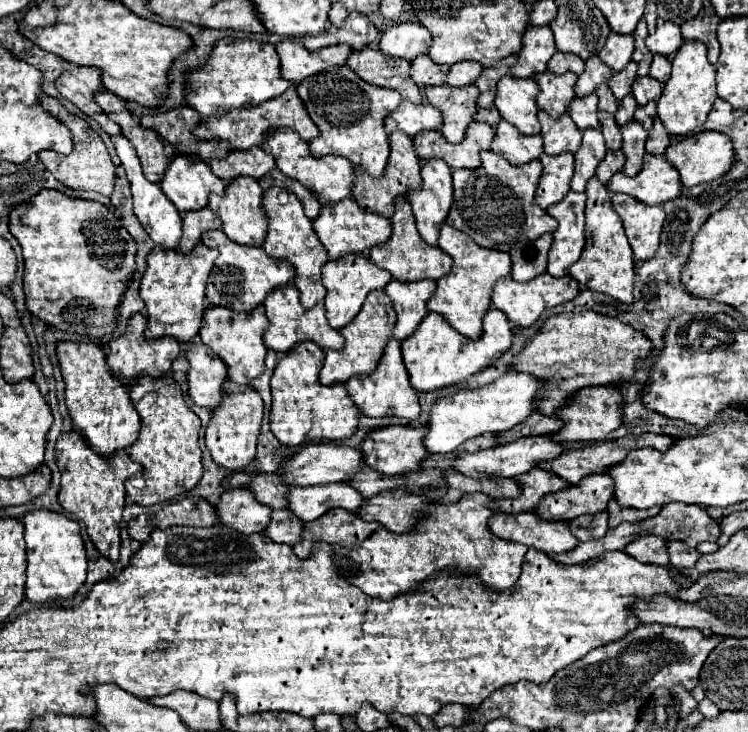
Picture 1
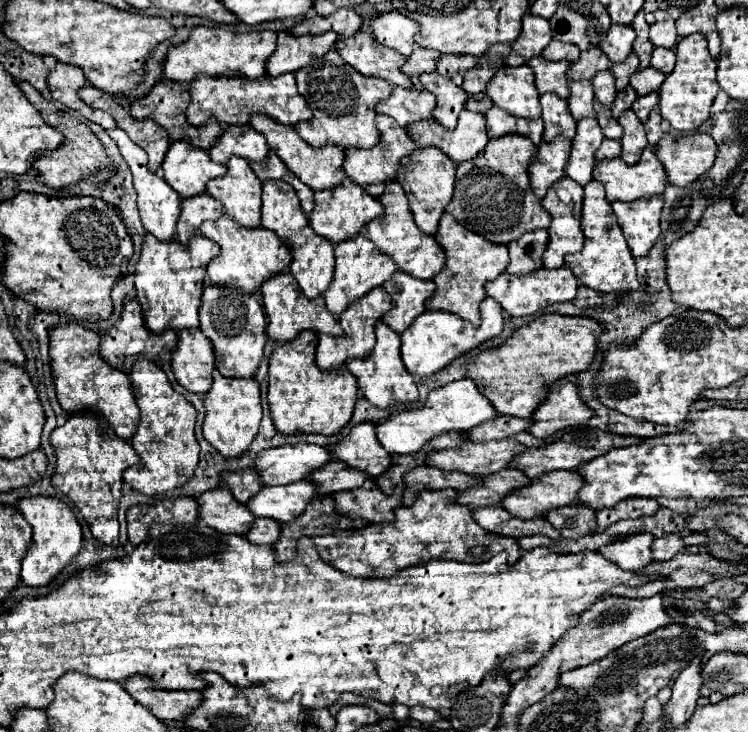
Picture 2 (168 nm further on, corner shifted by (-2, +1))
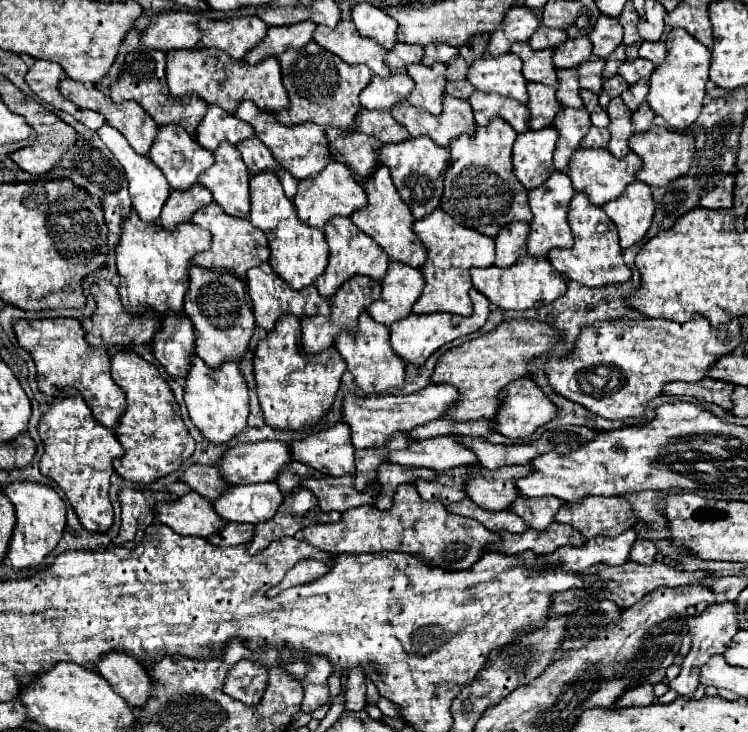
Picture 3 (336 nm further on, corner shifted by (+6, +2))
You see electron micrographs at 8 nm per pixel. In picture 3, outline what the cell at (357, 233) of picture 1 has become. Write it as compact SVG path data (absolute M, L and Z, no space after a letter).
M330 161L324 171L320 171L320 175L310 177L300 181L298 185L298 193L294 195L294 205L298 211L300 221L308 223L310 227L320 227L324 229L328 219L332 219L334 215L344 215L350 217L352 211L358 211L360 207L364 207L366 203L366 191L364 187L354 179L352 171L340 163L340 161Z

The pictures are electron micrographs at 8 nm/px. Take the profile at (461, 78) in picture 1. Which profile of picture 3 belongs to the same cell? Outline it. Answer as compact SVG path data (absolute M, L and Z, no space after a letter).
M430 43L424 47L424 57L422 63L424 65L432 65L432 63L448 63L452 57L458 55L458 49L452 45L444 45L444 43Z

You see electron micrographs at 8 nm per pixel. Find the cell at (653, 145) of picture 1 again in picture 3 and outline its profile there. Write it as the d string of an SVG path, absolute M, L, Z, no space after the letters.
M642 103L636 113L632 113L632 125L634 125L634 131L644 131L652 125L654 121L654 111L650 109L648 103Z

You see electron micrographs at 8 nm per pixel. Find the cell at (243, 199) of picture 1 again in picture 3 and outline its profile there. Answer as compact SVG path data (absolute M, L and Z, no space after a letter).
M222 141L214 151L214 165L200 173L198 179L214 195L214 201L232 217L248 217L250 193L248 193L248 169L240 157L240 151Z

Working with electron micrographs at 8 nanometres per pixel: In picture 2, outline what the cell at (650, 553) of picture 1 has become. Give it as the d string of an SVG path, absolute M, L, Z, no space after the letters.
M634 534L630 538L624 538L620 542L612 542L598 552L612 560L622 570L644 570L652 562L652 544L656 536L652 534Z

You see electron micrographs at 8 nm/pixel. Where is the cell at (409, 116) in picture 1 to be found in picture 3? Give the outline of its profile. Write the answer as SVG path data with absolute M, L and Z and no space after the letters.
M394 73L390 77L374 75L370 83L360 93L360 103L364 109L386 109L390 111L394 105L406 103L408 91L412 91L414 83L406 73Z

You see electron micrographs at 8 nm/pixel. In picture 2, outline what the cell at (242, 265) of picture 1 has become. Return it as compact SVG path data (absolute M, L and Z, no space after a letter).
M222 216L222 220L216 220L212 224L202 224L200 234L214 240L220 246L220 254L208 264L208 278L214 286L226 286L232 290L240 290L246 294L252 294L262 288L266 280L270 280L274 274L284 272L290 268L292 254L284 242L274 232L268 232L266 228L240 228L234 220L228 216Z

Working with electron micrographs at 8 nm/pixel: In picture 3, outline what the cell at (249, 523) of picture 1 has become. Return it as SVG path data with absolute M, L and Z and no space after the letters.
M194 491L178 497L170 503L156 503L154 517L168 525L178 535L194 535L208 537L220 527L224 527L224 519L220 519L208 499L200 499Z

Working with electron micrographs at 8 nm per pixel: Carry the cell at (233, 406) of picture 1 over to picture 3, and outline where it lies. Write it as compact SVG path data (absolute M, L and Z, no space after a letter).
M190 357L190 371L184 379L184 401L192 423L212 443L226 443L246 427L248 419L248 387L236 361L226 361L220 367L208 367L200 357Z

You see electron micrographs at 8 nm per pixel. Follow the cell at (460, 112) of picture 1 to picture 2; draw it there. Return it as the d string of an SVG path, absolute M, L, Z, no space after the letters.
M438 72L432 76L422 76L422 86L436 96L436 112L434 120L440 122L446 130L456 128L458 114L464 110L464 104L468 100L468 94L462 88L462 76L444 78Z

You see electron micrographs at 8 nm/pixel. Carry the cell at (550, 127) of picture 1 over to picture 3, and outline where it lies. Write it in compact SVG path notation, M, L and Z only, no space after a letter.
M528 83L526 105L530 109L530 119L528 119L530 129L550 127L552 119L562 109L560 103L556 101L556 89L548 85L540 85L540 83Z

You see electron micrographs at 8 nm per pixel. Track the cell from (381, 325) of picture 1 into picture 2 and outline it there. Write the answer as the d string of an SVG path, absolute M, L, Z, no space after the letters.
M382 286L370 290L366 296L362 296L354 304L350 304L350 308L346 308L346 312L342 312L340 318L338 318L340 326L344 330L344 336L340 336L340 338L318 336L320 342L318 342L318 348L316 348L316 364L320 366L320 370L340 370L346 364L346 360L366 358L376 344L374 328L390 308L392 308L392 300Z

